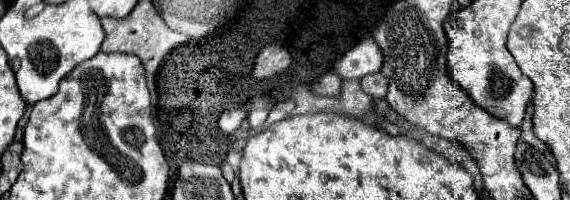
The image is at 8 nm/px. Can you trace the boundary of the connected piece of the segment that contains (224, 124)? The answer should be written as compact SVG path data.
M233 107L233 109L227 109L221 113L219 117L219 129L227 135L231 135L233 131L237 131L243 123L243 119L247 117L247 111L243 107Z

